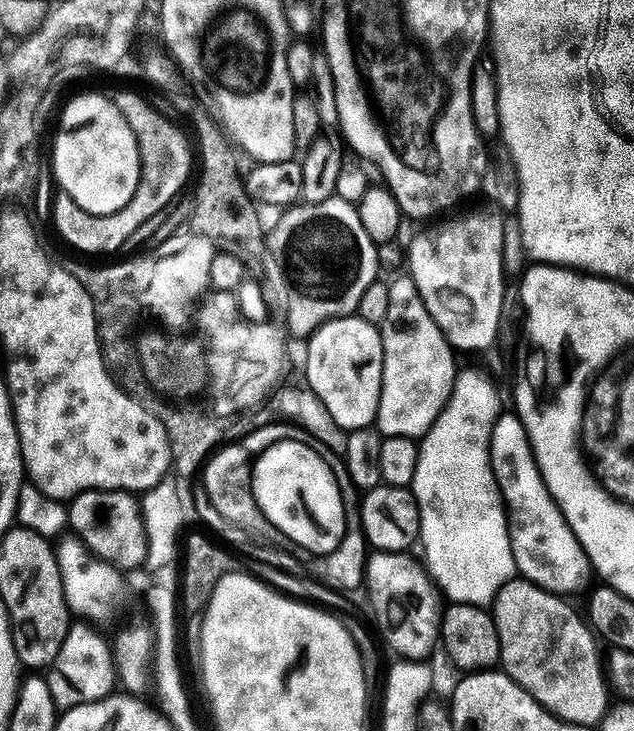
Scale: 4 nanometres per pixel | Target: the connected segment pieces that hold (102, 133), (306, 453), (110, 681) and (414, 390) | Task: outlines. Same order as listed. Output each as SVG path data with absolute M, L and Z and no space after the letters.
M84 92L65 106L50 169L59 191L74 198L76 205L90 214L114 214L130 202L140 177L140 151L136 136L112 99Z
M278 441L277 444L270 446L263 453L255 457L252 465L252 488L254 498L257 500L261 512L278 530L286 534L287 537L292 538L297 543L298 549L306 550L309 554L328 553L334 550L340 540L343 538L346 529L346 511L342 506L342 494L339 492L338 482L335 480L334 474L331 472L330 466L326 466L326 462L322 458L318 458L318 454L309 445L304 445L302 441Z
M73 623L62 642L62 650L58 650L58 658L54 658L54 662L46 669L50 698L54 698L57 709L67 710L74 706L98 702L113 695L117 687L112 649L95 631L99 632L91 623Z
M401 274L388 284L387 302L388 308L378 325L384 347L384 365L374 424L381 437L422 438L450 398L458 363L452 357L452 345L442 330L438 330L434 318L430 318L430 310L426 310L411 276Z

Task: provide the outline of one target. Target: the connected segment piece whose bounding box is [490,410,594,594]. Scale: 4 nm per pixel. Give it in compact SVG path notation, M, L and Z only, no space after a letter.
M501 411L500 417L494 422L494 430L490 434L490 462L494 470L494 478L500 487L500 495L504 498L504 507L508 513L508 537L517 573L523 579L544 588L547 592L568 594L564 592L580 592L584 587L587 589L589 587L588 579L593 579L594 576L592 563L582 550L574 530L570 530L562 510L554 502L550 490L538 470L536 460L532 457L530 438L515 411Z

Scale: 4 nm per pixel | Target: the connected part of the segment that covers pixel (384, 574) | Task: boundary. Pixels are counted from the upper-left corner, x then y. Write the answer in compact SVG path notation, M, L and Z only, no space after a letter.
M373 551L367 557L366 585L371 600L370 612L376 615L376 624L380 627L385 642L397 652L397 657L405 661L424 662L433 655L440 638L442 596L438 591L437 581L429 575L427 567L417 557L416 560L408 552Z

